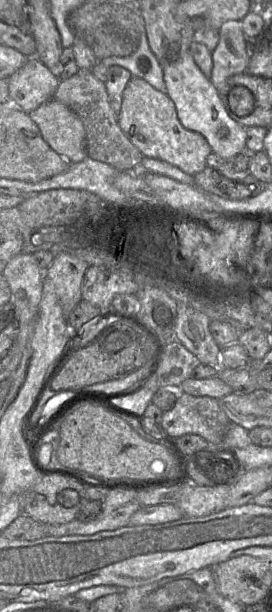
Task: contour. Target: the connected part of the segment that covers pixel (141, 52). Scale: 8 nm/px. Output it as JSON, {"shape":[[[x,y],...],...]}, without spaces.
{"shape":[[[142,17],[140,41],[136,50],[129,56],[106,57],[101,62],[108,68],[112,65],[124,67],[133,76],[144,79],[157,90],[166,93],[163,68],[150,48]]]}

